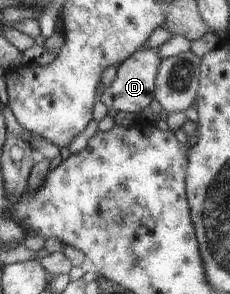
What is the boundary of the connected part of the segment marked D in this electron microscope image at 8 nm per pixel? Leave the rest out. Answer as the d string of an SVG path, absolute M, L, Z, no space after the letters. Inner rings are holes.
M158 48L138 49L133 52L118 65L114 82L104 87L101 100L112 110L135 112L140 117L143 110L155 99L155 80L160 62L162 58Z

